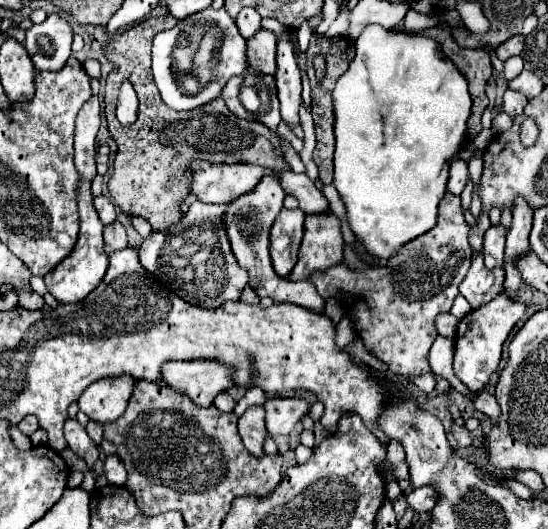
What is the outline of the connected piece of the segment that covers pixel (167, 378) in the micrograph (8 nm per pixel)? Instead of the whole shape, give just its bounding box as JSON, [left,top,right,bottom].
[162,361,234,407]

